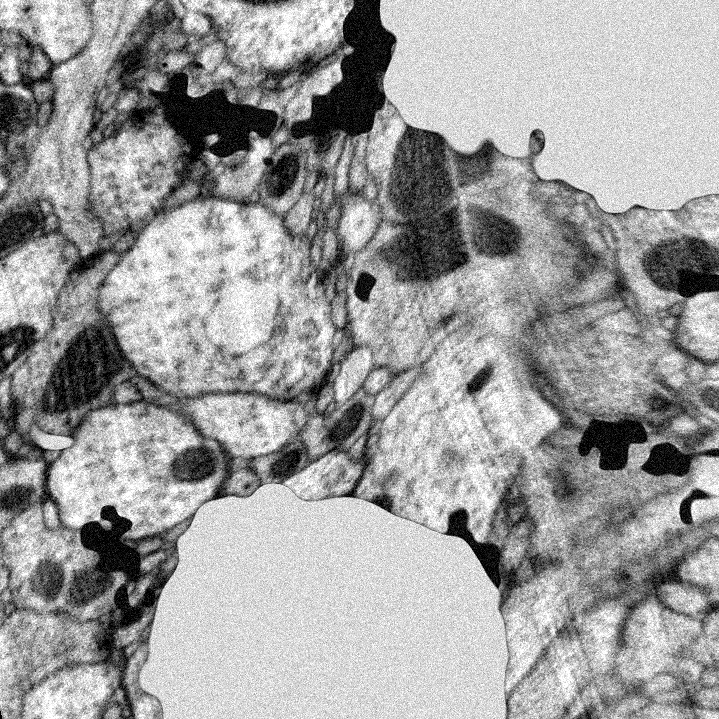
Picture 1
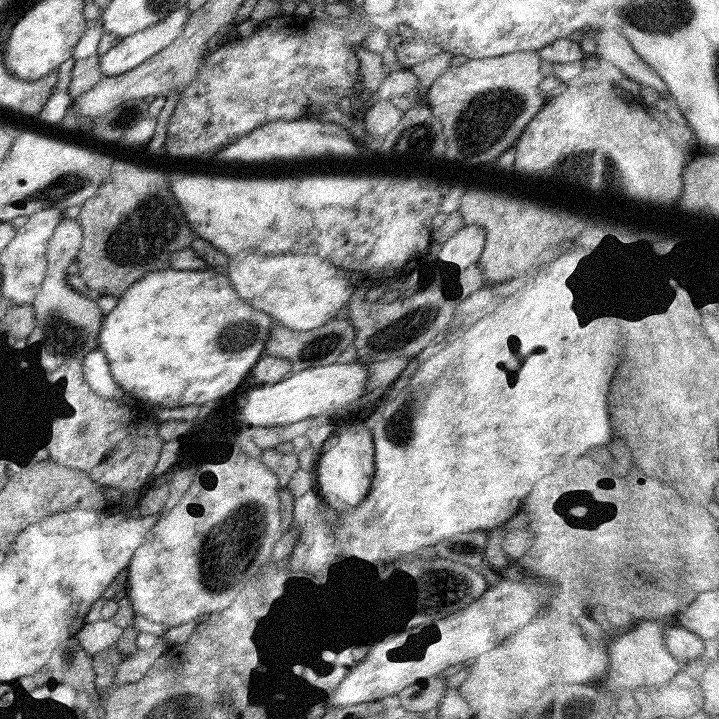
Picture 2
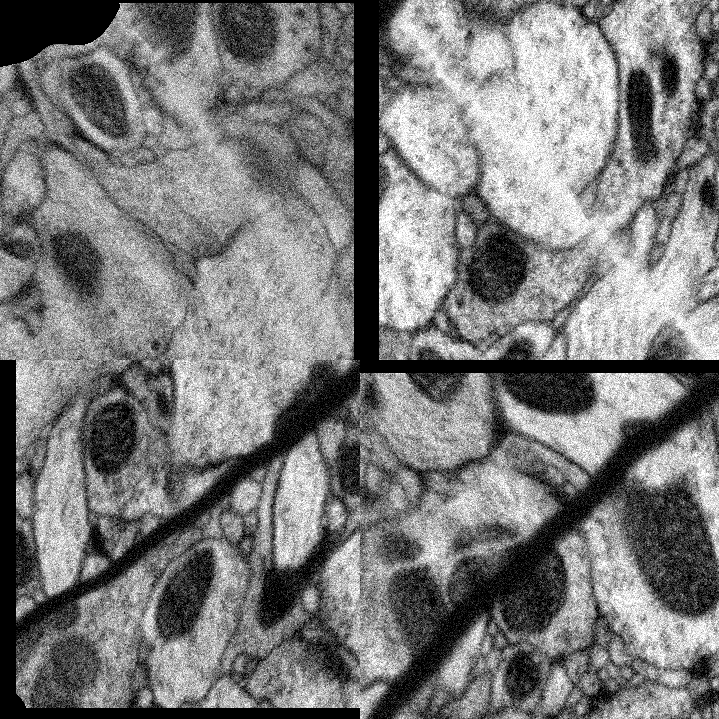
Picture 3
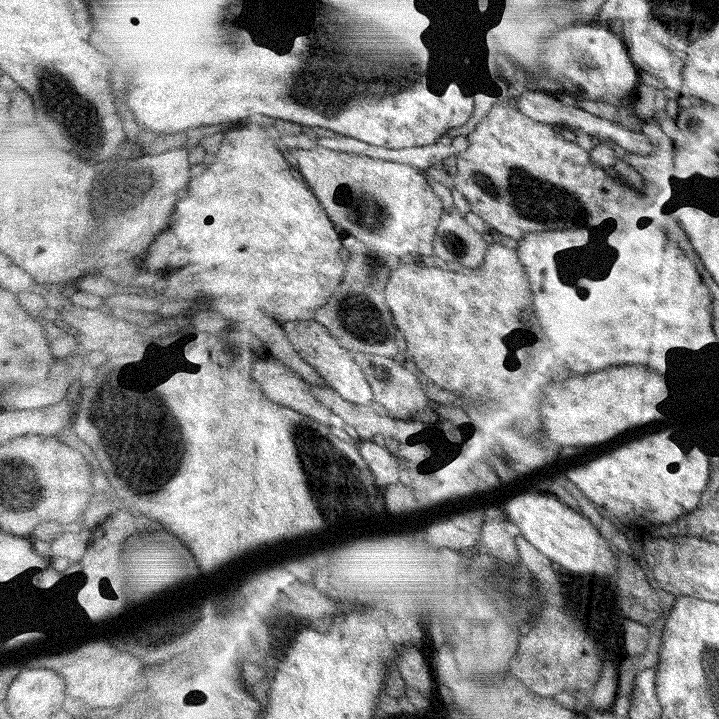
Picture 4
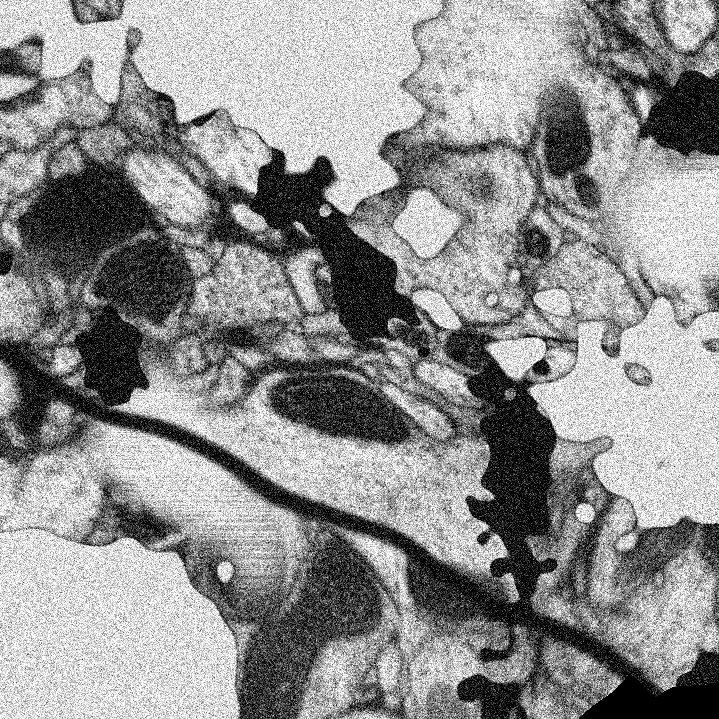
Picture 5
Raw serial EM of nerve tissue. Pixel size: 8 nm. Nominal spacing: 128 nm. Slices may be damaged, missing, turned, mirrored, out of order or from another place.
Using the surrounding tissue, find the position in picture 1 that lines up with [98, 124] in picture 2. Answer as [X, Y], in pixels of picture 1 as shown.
[1, 237]

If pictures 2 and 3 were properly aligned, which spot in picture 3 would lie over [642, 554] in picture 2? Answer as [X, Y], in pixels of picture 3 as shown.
[97, 257]

